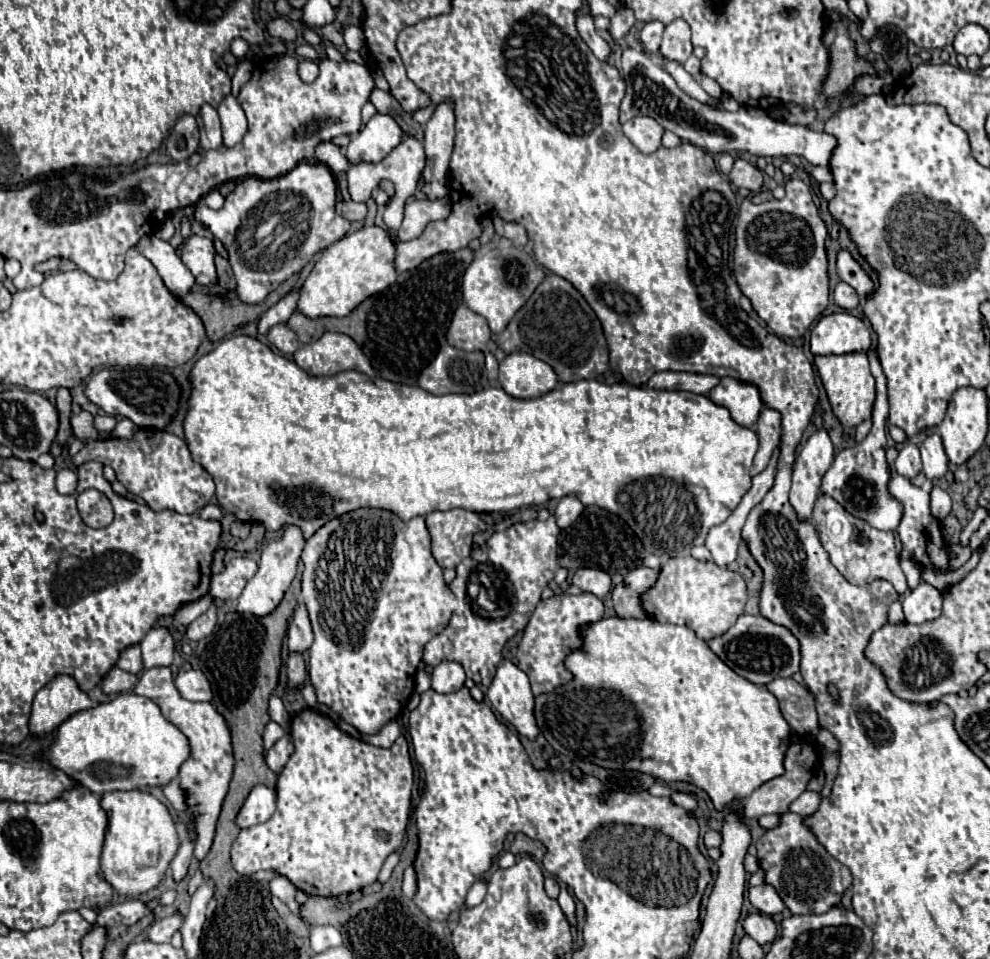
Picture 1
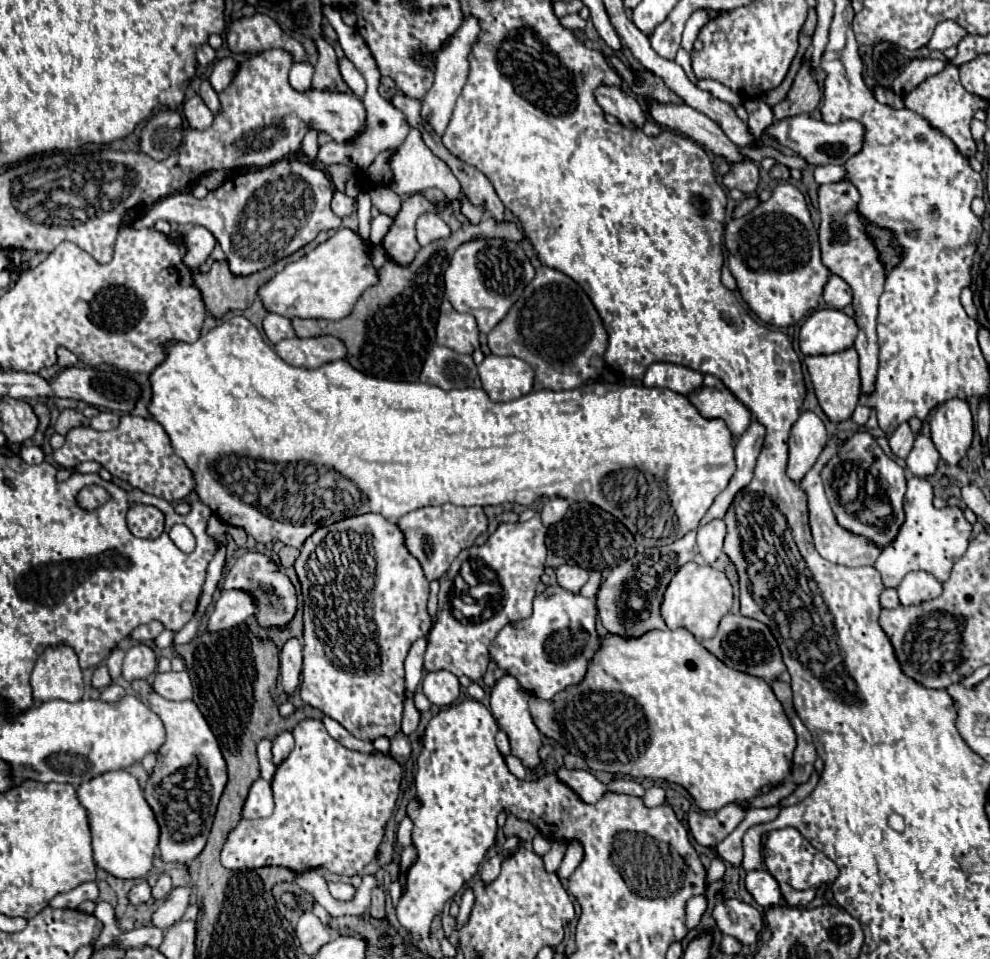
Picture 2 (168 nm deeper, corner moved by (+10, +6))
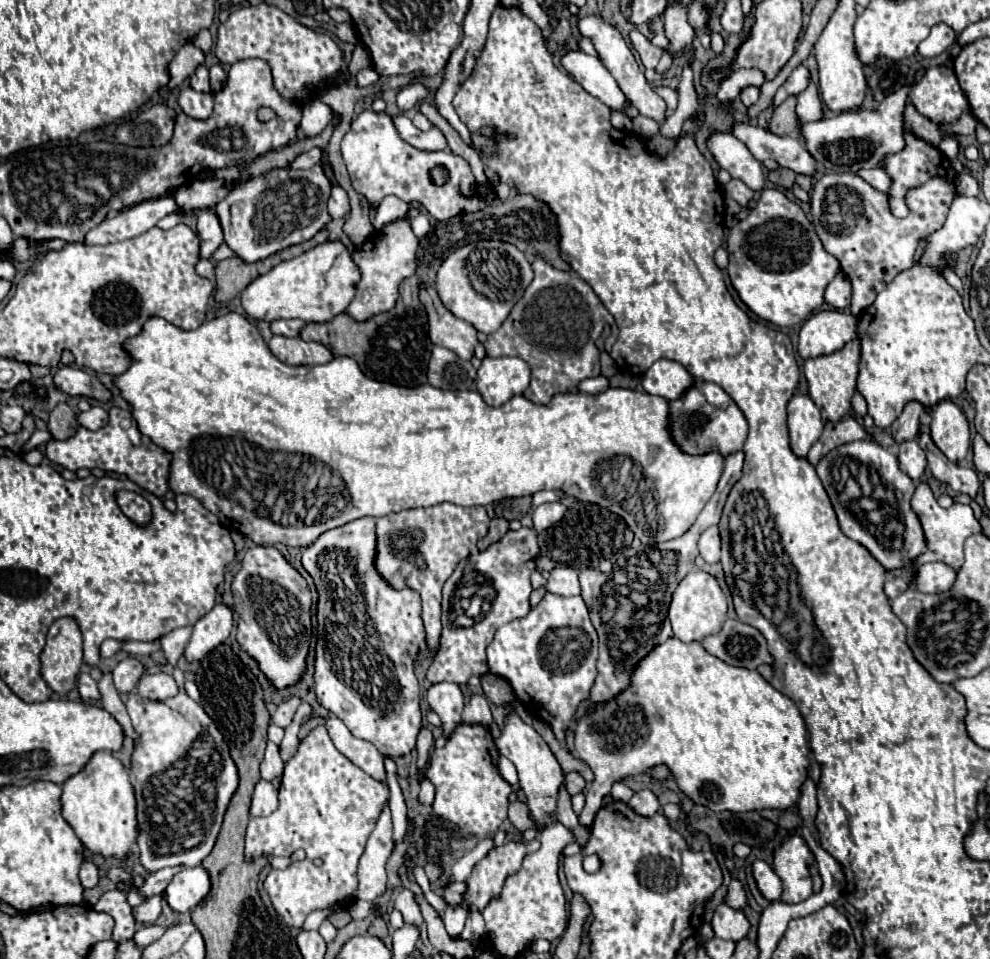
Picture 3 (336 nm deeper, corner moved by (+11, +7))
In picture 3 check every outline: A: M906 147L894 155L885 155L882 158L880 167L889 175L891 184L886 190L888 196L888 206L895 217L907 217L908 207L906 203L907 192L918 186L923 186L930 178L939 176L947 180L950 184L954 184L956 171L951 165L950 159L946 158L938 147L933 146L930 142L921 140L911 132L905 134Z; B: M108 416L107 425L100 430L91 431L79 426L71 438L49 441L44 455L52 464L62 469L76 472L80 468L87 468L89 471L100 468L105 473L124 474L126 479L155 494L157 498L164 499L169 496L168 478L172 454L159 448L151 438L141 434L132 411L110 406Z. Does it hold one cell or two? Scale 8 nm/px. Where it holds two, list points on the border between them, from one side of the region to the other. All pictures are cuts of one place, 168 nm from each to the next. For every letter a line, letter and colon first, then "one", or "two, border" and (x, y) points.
A: one
B: one

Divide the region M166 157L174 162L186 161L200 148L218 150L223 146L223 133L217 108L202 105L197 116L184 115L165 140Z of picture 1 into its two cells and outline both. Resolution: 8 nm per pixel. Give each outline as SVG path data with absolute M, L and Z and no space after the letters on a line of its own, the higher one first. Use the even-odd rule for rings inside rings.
M202 105L200 112L195 116L198 122L201 150L218 150L223 146L223 133L217 108L212 105Z
M184 115L165 140L166 157L174 162L186 161L200 145L198 122L195 116Z

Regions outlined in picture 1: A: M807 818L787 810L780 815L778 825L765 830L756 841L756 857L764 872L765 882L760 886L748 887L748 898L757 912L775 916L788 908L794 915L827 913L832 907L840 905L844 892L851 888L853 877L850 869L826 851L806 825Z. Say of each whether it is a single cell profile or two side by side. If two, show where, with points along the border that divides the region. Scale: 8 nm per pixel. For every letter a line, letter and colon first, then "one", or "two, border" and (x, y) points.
A: two, border (764, 882), (773, 888), (787, 907)

